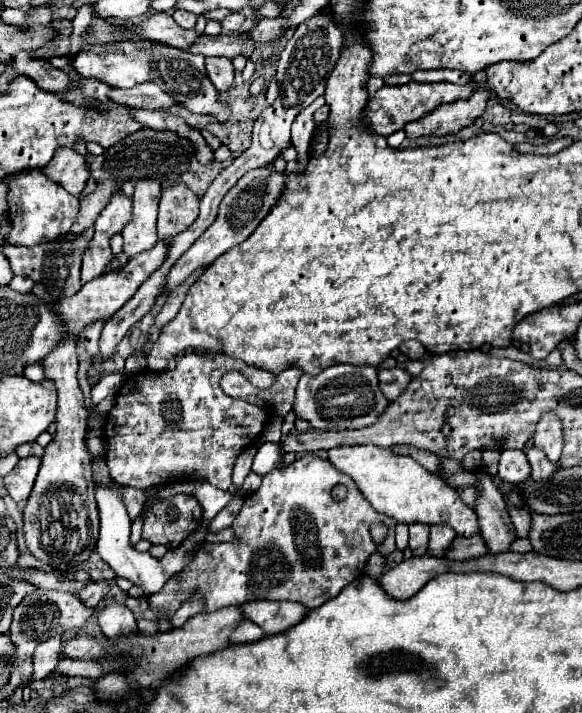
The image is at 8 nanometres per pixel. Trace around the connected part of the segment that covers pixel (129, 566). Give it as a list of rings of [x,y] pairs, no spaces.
[[[95,484],[95,498],[97,498],[97,508],[99,508],[99,520],[101,520],[101,532],[99,532],[99,540],[97,540],[97,552],[99,556],[115,570],[117,576],[131,580],[135,586],[141,586],[145,592],[155,594],[163,588],[163,584],[179,570],[183,570],[183,566],[189,562],[191,558],[191,550],[169,550],[165,554],[163,560],[153,558],[149,552],[137,552],[131,542],[129,542],[129,534],[131,534],[131,520],[129,514],[125,510],[123,504],[123,496],[103,484]]]

